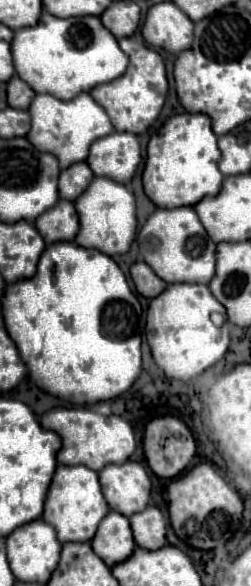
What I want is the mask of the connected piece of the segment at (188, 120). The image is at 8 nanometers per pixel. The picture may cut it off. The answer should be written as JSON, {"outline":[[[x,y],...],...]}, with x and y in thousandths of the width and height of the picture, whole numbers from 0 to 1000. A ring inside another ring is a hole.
{"outline":[[[725,193],[677,200],[645,227],[606,234],[590,244],[582,282],[566,295],[566,312],[582,333],[629,353],[733,353],[781,350],[829,333],[869,333],[892,299],[869,288],[876,258],[861,251],[861,230],[829,196]]]}

